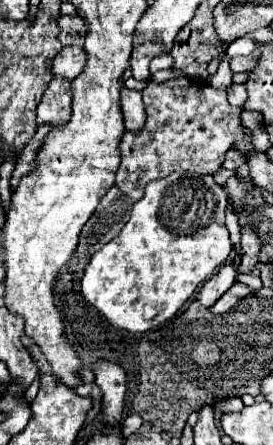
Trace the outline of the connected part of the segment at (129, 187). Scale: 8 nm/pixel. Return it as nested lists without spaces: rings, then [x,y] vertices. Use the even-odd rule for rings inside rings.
[[[180,77],[180,79],[170,79],[166,83],[154,83],[148,81],[148,85],[142,91],[144,105],[146,105],[146,127],[140,133],[130,133],[126,131],[120,143],[122,151],[122,163],[116,173],[116,185],[130,195],[134,201],[142,199],[144,187],[154,181],[170,175],[172,171],[190,171],[190,173],[200,173],[200,175],[214,175],[222,163],[224,155],[228,149],[232,149],[232,143],[240,137],[244,137],[244,127],[240,121],[240,107],[232,107],[226,99],[226,87],[210,87],[204,81]]]

